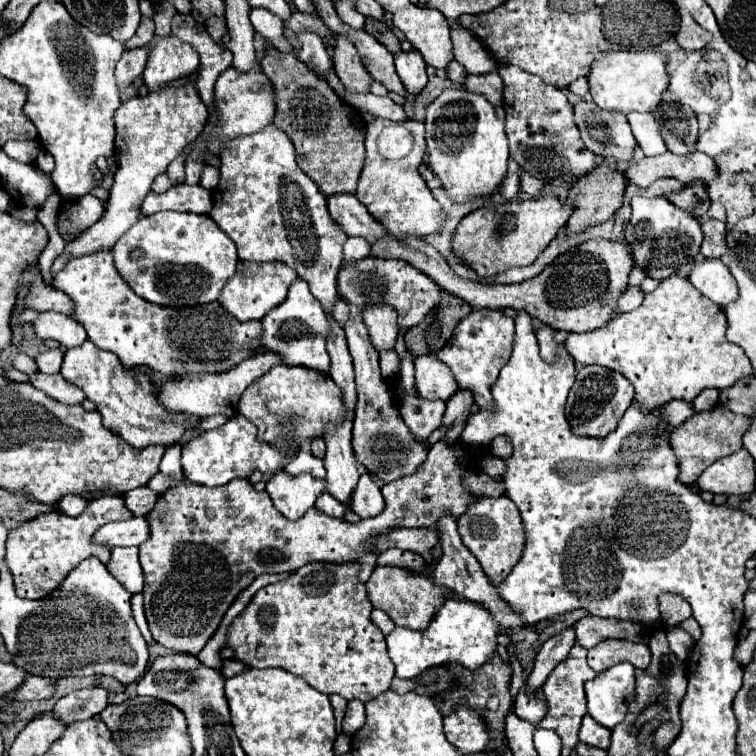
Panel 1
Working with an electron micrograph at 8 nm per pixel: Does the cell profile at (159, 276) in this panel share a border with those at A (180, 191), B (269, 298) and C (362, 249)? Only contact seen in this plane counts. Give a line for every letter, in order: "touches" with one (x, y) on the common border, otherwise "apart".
A: touches (177, 210)
B: touches (228, 279)
C: apart

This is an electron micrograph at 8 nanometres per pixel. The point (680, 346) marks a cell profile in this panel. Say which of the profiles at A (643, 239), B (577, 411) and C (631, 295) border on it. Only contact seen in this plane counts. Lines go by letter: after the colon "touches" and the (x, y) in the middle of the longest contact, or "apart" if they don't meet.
A: touches (669, 276)
B: touches (618, 372)
C: touches (631, 310)

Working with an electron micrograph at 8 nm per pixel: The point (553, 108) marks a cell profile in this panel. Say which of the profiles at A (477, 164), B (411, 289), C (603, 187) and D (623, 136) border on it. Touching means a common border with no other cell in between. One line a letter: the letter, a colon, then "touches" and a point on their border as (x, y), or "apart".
A: touches (507, 137)
B: apart
C: touches (583, 176)
D: touches (579, 133)

